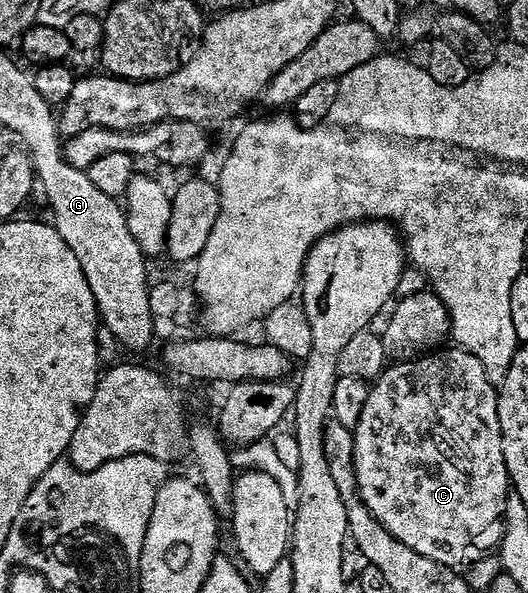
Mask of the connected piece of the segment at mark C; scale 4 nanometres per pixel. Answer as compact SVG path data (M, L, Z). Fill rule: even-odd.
M438 349L433 353L423 354L409 361L398 361L387 366L386 370L378 376L376 382L370 388L368 405L364 405L364 413L360 413L358 428L354 433L354 468L356 469L356 481L358 482L358 495L362 503L374 514L376 521L396 537L408 549L420 553L420 557L428 557L434 563L442 563L446 567L457 568L458 563L466 559L470 546L506 514L506 503L512 498L512 484L508 465L504 461L504 441L500 433L500 413L498 412L498 391L495 384L490 382L488 373L475 355L470 351L453 349Z

